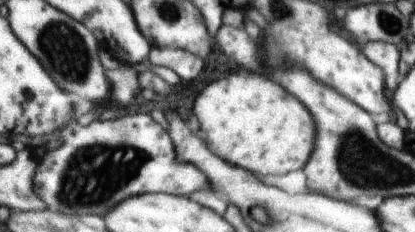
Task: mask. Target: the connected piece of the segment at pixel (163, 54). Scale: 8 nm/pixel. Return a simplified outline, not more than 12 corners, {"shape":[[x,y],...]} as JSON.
{"shape":[[151,48],[149,62],[165,64],[190,82],[203,59],[175,48]]}

